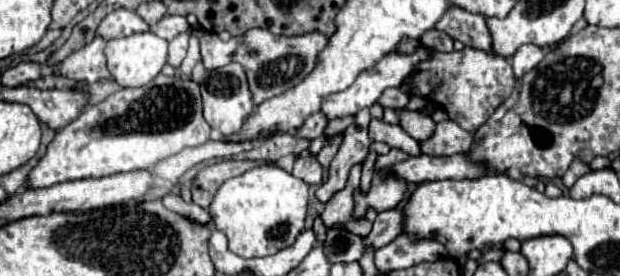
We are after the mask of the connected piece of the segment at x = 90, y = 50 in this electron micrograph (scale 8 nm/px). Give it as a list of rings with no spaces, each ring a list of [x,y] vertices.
[[[96,36],[90,44],[86,44],[78,52],[72,52],[66,60],[62,60],[54,68],[54,72],[66,78],[72,78],[76,82],[86,82],[86,84],[92,84],[102,76],[108,78],[110,72],[106,70],[104,46],[106,46],[106,40],[102,36]]]

